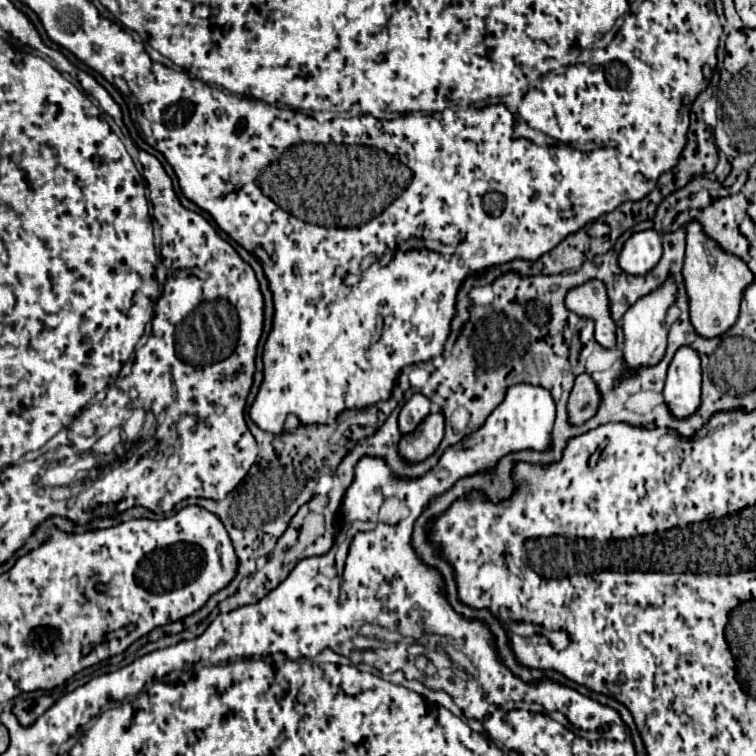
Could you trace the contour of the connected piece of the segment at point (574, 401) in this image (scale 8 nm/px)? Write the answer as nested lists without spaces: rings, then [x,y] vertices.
[[[583,373],[575,379],[575,387],[569,395],[567,413],[571,425],[583,425],[587,419],[591,419],[597,413],[599,407],[599,391],[593,383],[593,379]]]

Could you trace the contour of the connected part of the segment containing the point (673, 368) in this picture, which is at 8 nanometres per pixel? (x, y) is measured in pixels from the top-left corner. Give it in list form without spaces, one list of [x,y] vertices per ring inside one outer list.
[[[681,347],[667,371],[663,399],[677,419],[691,417],[701,405],[701,361],[691,347]]]

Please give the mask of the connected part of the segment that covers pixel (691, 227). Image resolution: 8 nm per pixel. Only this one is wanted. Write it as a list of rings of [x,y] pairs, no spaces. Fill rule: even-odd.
[[[691,221],[685,231],[687,231],[687,251],[685,251],[683,277],[689,297],[691,325],[697,335],[713,339],[723,335],[735,325],[741,307],[741,293],[751,283],[753,273],[739,257],[719,249],[719,245],[701,231],[701,225],[697,221]]]

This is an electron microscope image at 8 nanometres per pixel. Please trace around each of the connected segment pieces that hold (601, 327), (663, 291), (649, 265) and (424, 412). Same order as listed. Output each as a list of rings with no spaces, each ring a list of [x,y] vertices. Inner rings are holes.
[[[591,279],[585,285],[571,289],[565,297],[565,305],[573,313],[577,313],[581,317],[589,317],[589,319],[595,321],[597,343],[601,343],[603,347],[615,345],[617,325],[615,325],[615,321],[611,319],[611,313],[609,313],[607,289],[599,279]]]
[[[669,277],[657,291],[641,297],[623,317],[623,331],[625,331],[625,347],[623,347],[623,361],[627,371],[637,371],[641,367],[653,367],[665,357],[667,349],[667,329],[665,329],[665,315],[667,309],[675,303],[675,281]]]
[[[653,229],[635,233],[619,255],[619,265],[629,275],[649,273],[661,259],[661,235]]]
[[[413,395],[399,413],[399,429],[403,435],[413,433],[413,429],[431,413],[431,403],[425,395]]]

